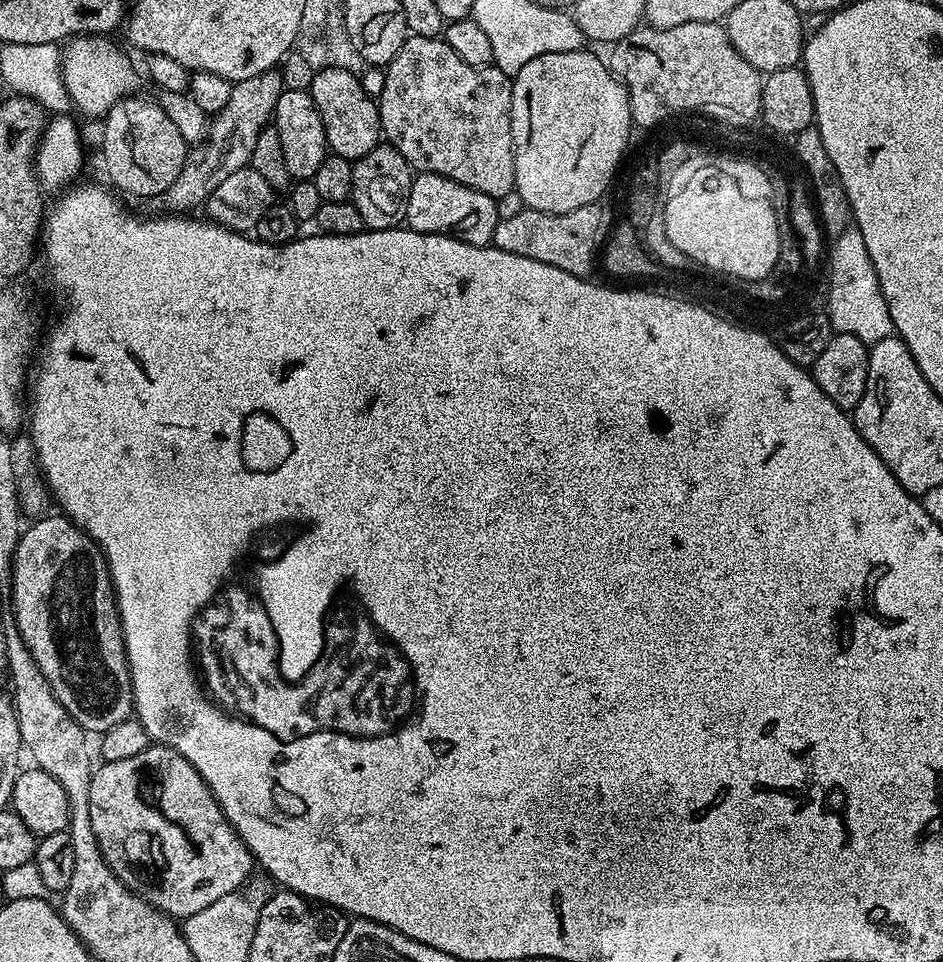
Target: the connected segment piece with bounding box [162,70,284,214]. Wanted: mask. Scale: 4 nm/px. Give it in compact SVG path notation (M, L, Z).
M276 70L233 83L230 102L226 102L226 106L222 106L222 110L211 117L208 139L189 151L186 166L182 166L182 174L178 174L178 182L174 182L174 186L164 192L162 203L165 213L188 214L193 211L191 208L199 204L200 207L207 205L210 194L214 194L214 190L225 178L234 174L234 170L251 165L258 134L269 127L283 88L284 83Z

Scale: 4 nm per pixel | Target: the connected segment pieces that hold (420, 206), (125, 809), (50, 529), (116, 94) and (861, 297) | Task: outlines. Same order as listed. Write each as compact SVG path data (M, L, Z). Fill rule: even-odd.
M422 172L413 175L410 186L410 202L404 215L407 227L415 232L424 232L457 237L462 242L479 248L491 245L494 226L499 222L496 201L478 190L470 190L442 174Z
M153 743L142 754L134 754L134 758L122 758L122 762L110 762L104 760L103 763L93 771L90 782L90 826L94 826L94 838L100 847L102 858L110 866L112 873L124 883L132 893L141 896L150 906L154 906L160 912L165 912L167 916L173 918L185 918L192 914L197 914L206 906L213 905L218 898L223 898L231 892L239 892L248 883L248 875L254 869L254 857L251 850L242 842L242 838L234 830L234 826L224 816L220 808L220 803L214 798L214 794L208 789L207 782L178 754L173 748L166 748L162 744Z
M45 514L33 519L29 523L32 525L29 528L27 525L20 533L20 541L14 550L14 558L12 559L12 605L14 606L14 616L18 630L22 634L22 642L26 642L30 654L34 654L34 662L38 662L38 670L42 670L42 674L46 674L46 682L50 682L50 690L54 690L58 702L62 702L62 706L66 706L66 710L83 726L85 732L103 734L106 730L110 730L110 726L118 726L118 722L129 719L134 712L132 679L128 669L124 631L120 625L120 611L116 605L116 591L112 588L112 575L108 569L108 560L105 558L103 550L73 520L69 520L63 514L55 515Z
M103 35L74 36L63 45L60 69L64 85L72 100L72 107L88 118L103 118L115 104L133 95L140 84L140 76L132 60L111 39Z
M849 226L830 245L832 249L826 252L830 258L828 314L833 333L854 334L854 338L869 346L882 342L882 338L893 335L894 329L862 234L854 226Z

